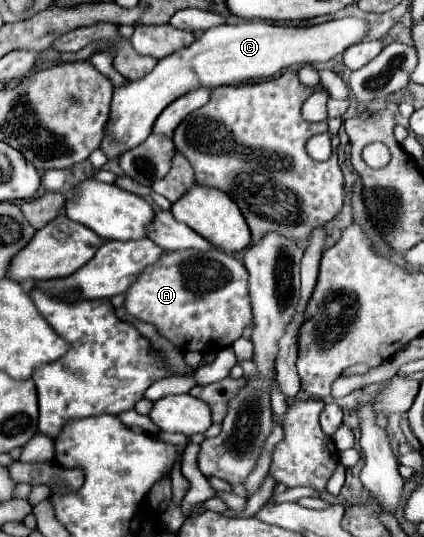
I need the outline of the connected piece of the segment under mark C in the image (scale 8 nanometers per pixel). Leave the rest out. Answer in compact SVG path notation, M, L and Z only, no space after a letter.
M356 17L334 19L334 21L326 21L326 23L312 25L312 27L282 27L282 25L272 25L272 23L266 23L266 21L264 23L262 21L248 21L248 23L240 23L240 25L212 27L208 31L204 31L202 37L198 37L190 47L180 49L178 53L160 59L158 65L154 67L154 71L148 73L146 77L142 77L138 81L130 81L128 85L124 85L120 89L114 89L110 119L108 119L108 125L106 125L106 131L104 131L104 139L100 143L100 151L108 159L118 159L122 153L138 147L150 135L156 117L174 99L178 99L180 95L190 93L198 85L204 85L204 87L240 85L240 83L250 83L250 81L272 79L280 69L286 69L286 67L292 67L292 65L302 67L302 65L330 61L332 57L336 57L338 53L348 49L350 45L362 41L366 37L366 31L368 31L368 25L362 19L356 19Z

